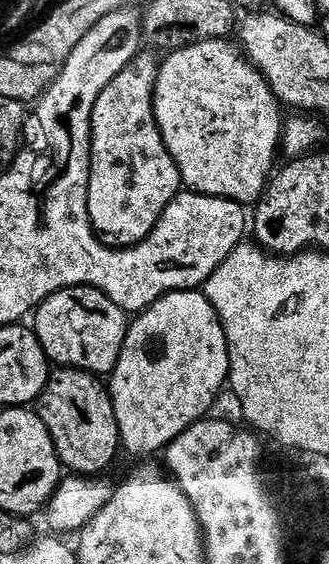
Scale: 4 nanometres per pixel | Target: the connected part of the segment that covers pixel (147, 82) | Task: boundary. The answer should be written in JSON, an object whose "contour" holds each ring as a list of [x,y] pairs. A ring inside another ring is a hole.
{"contour":[[[142,50],[135,56],[134,61],[116,78],[112,80],[110,85],[104,90],[104,94],[100,94],[100,98],[94,107],[94,118],[91,124],[92,141],[90,144],[90,221],[94,223],[95,233],[99,237],[104,238],[105,243],[110,246],[133,246],[141,240],[146,240],[148,234],[152,234],[152,230],[156,226],[156,222],[160,222],[160,218],[164,214],[164,210],[168,210],[168,206],[174,201],[179,192],[183,191],[182,171],[178,169],[178,163],[172,158],[169,148],[166,147],[166,139],[162,136],[162,127],[158,125],[158,115],[154,112],[154,88],[158,85],[158,73],[160,71],[159,57],[154,57],[147,50]]]}

